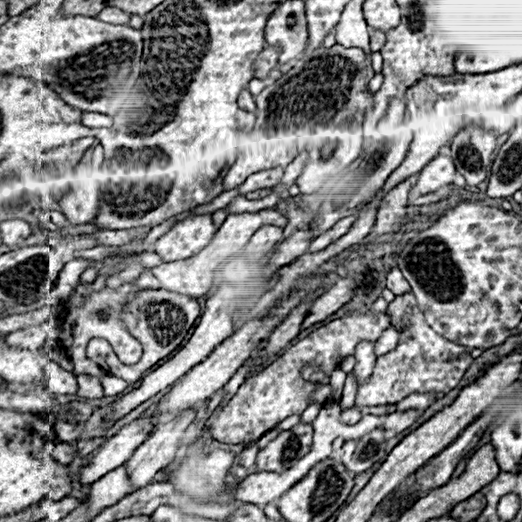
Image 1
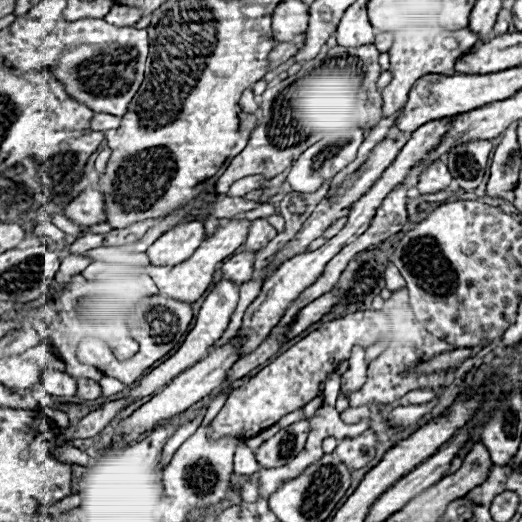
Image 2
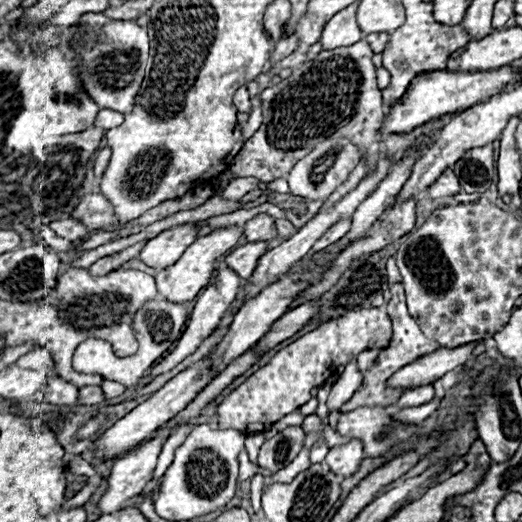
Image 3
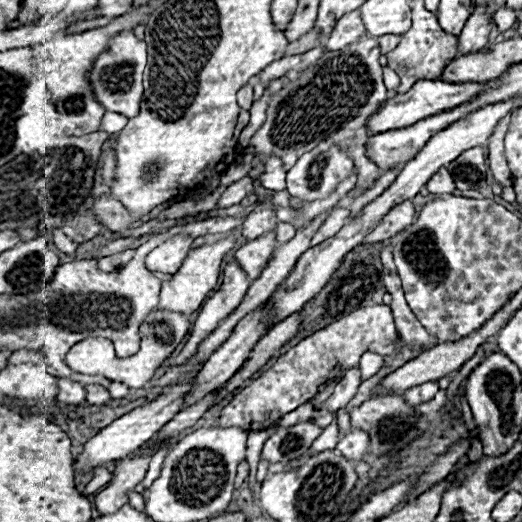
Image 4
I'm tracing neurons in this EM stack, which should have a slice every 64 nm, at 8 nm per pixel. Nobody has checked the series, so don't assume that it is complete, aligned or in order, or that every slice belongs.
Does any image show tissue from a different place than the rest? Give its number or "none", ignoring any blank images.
none

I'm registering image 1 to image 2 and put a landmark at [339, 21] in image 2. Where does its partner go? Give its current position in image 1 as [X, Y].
[335, 21]

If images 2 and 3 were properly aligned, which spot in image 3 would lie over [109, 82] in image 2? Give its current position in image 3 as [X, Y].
[111, 76]

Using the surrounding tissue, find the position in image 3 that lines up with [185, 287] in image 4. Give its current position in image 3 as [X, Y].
[180, 283]

